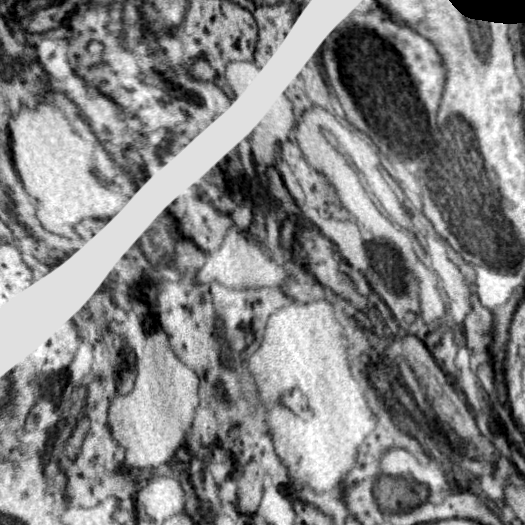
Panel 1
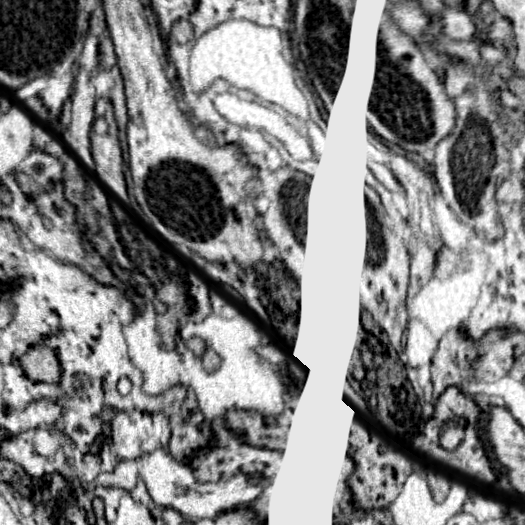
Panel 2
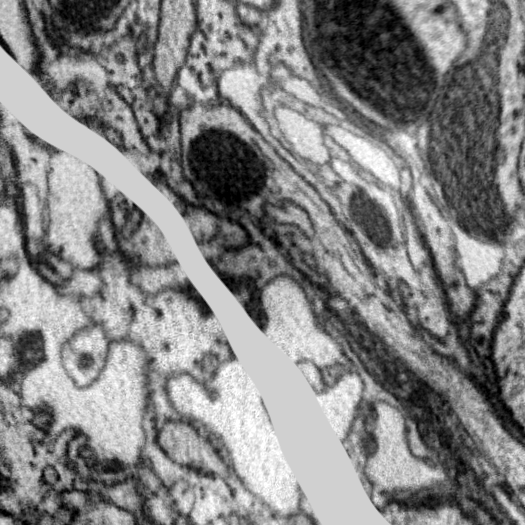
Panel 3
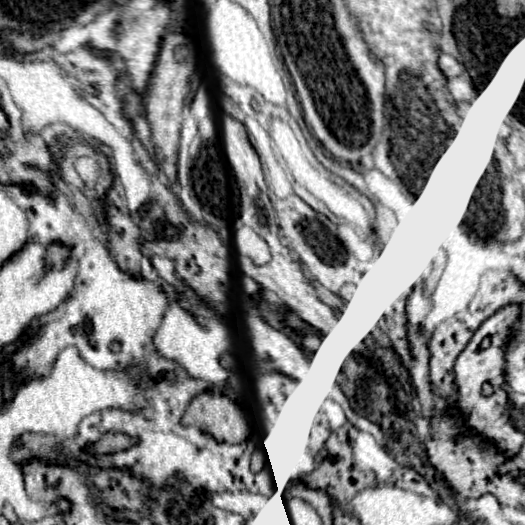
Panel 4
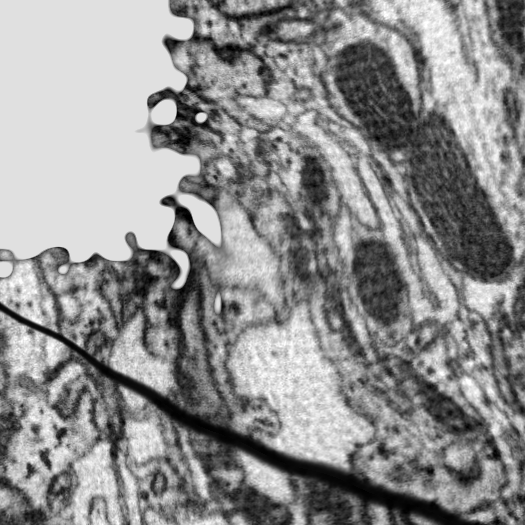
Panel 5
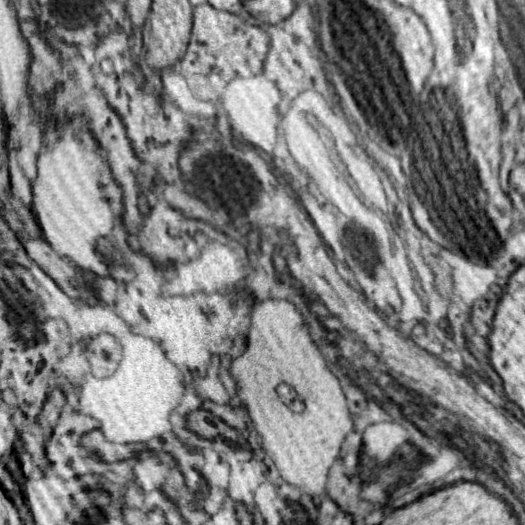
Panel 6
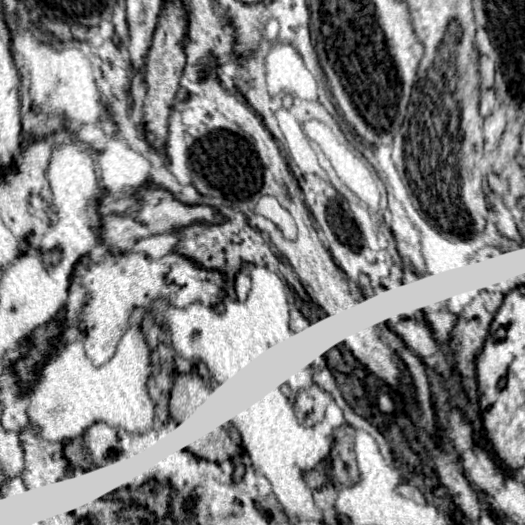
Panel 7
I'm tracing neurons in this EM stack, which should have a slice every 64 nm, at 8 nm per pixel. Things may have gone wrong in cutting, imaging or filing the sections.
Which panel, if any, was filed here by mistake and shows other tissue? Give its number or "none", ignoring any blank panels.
none

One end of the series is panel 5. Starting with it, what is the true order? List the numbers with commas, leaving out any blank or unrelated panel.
5, 1, 6, 3, 7, 4, 2

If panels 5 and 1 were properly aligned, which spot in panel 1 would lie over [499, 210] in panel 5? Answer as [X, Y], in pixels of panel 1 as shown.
[512, 211]

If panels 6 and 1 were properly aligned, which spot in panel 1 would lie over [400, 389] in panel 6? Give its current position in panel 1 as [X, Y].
[409, 405]

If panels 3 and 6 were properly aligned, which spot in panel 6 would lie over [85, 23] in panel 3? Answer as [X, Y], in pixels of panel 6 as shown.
[69, 25]

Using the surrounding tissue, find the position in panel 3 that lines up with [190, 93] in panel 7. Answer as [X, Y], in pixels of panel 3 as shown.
[188, 90]

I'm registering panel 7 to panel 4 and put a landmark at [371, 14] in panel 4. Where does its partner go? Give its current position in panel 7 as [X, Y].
[410, 5]

